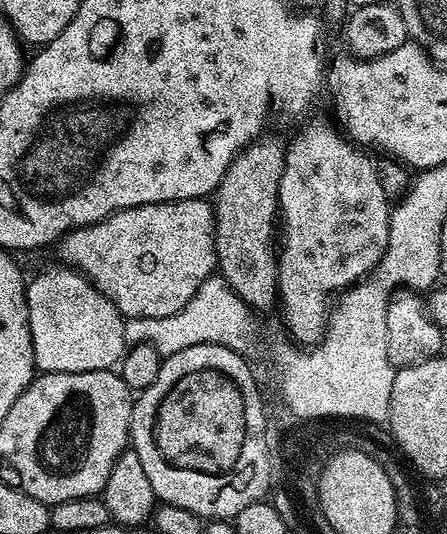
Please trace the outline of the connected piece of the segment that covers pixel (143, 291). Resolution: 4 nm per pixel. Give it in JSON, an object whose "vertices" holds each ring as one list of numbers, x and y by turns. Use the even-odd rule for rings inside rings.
{"vertices":[[206,198,182,199,172,203,150,203,114,211,88,227,76,227,57,244,64,264,76,268,118,309,119,314,132,319,156,319,177,313,201,289,207,279,216,274,215,209]]}

